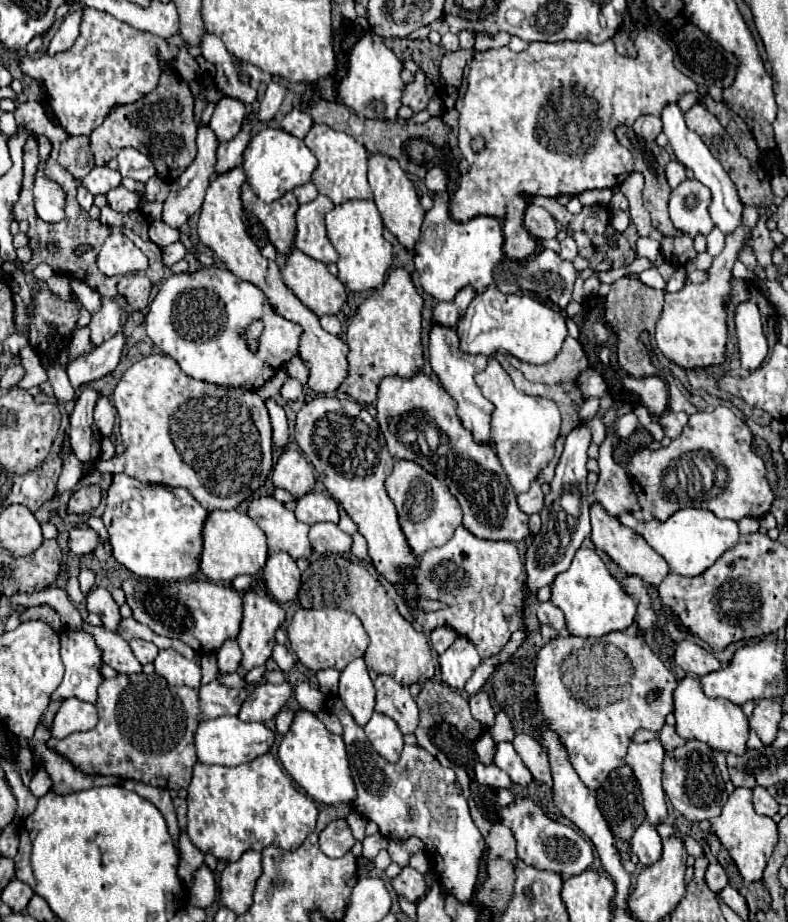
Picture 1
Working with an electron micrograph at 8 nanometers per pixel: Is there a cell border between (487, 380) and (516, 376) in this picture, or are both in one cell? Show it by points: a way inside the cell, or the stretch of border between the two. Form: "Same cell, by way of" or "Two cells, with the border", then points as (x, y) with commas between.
Two cells, with the border (494, 355), (499, 364), (505, 369), (505, 372), (509, 374), (515, 388), (519, 392), (532, 397), (552, 398), (554, 400)

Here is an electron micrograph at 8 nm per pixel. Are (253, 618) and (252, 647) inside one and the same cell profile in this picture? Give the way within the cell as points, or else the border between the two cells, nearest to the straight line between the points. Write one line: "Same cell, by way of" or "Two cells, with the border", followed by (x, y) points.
Same cell, by way of (257, 639)

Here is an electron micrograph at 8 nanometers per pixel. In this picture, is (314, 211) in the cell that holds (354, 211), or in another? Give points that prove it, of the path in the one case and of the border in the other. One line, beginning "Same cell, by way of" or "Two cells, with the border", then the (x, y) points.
Two cells, with the border (336, 205), (325, 216), (325, 226), (329, 242), (331, 242), (339, 255), (336, 263)

